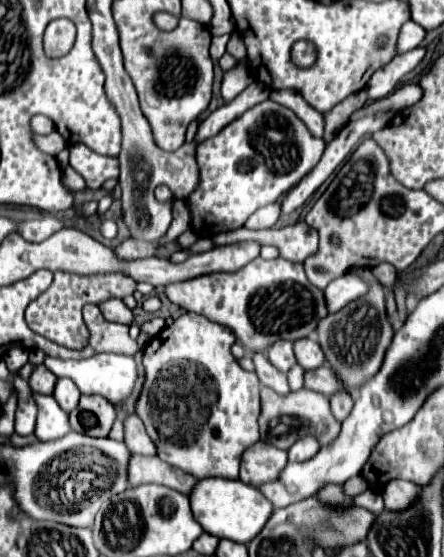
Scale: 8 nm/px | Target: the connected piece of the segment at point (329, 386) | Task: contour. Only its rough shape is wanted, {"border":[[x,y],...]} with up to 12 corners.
{"border":[[327,366],[305,372],[305,388],[333,396],[341,382]]}

